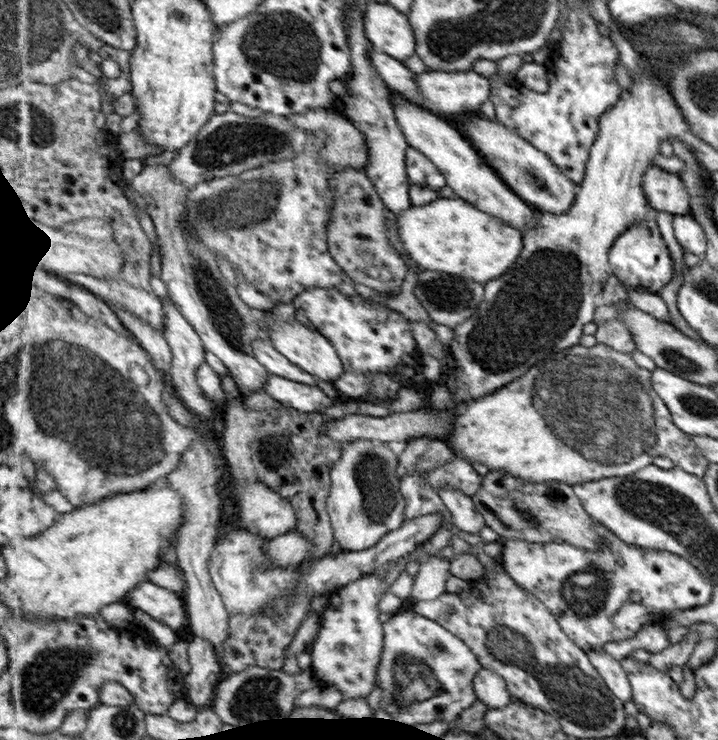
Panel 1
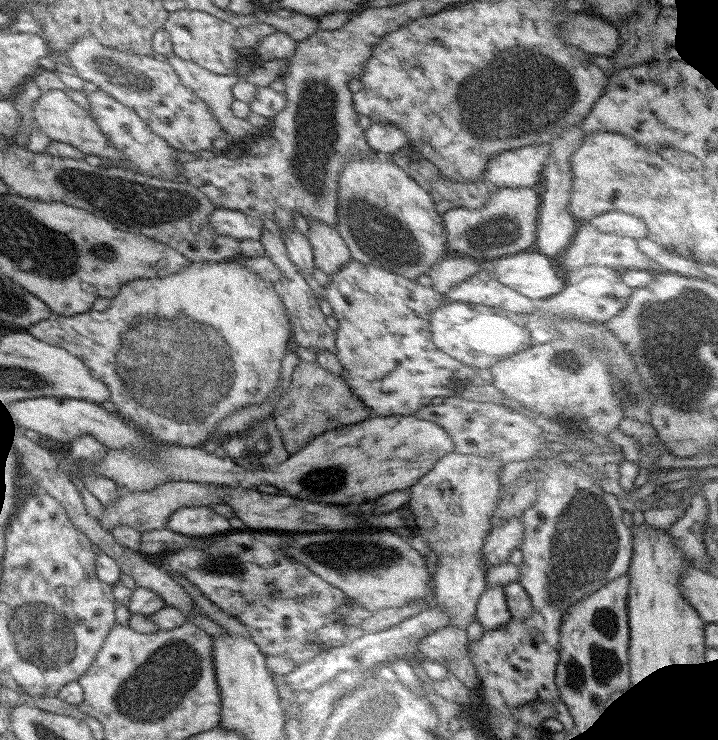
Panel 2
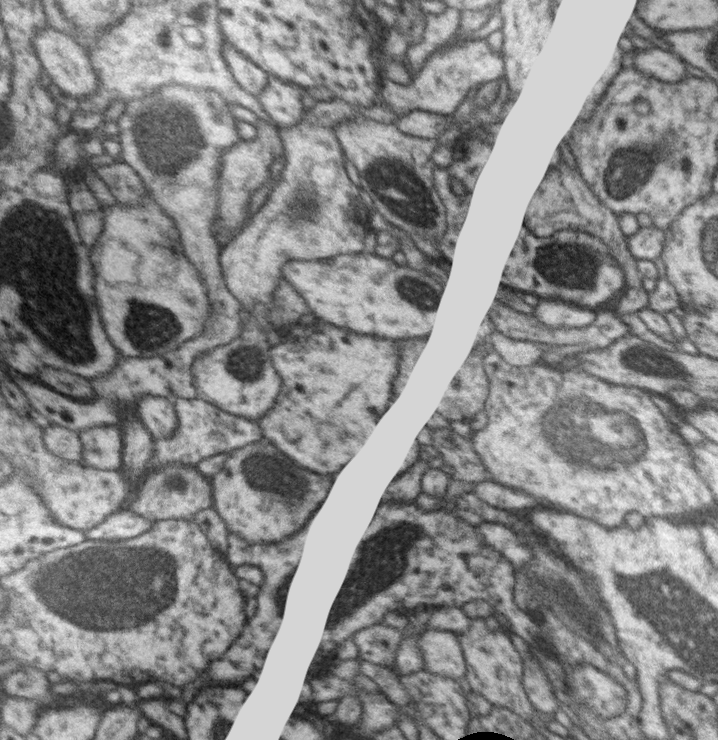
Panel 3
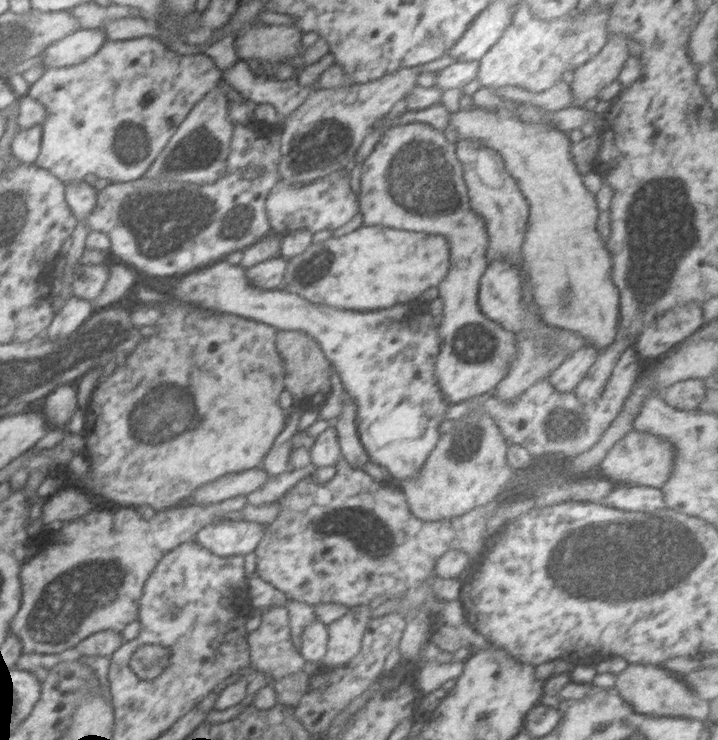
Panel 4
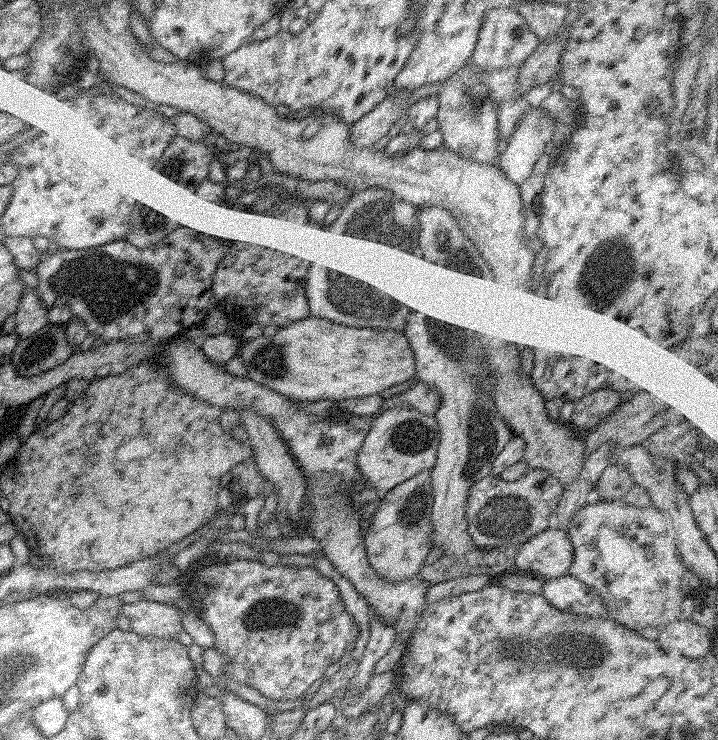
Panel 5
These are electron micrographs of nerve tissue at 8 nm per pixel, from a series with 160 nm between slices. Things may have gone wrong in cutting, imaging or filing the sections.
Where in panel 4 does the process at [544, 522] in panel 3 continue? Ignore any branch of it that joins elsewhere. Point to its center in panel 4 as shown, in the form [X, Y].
[87, 580]

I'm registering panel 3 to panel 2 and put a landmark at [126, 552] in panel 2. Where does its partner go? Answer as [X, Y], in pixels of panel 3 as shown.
[646, 297]

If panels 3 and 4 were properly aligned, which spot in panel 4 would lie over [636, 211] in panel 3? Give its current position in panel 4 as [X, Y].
[104, 175]

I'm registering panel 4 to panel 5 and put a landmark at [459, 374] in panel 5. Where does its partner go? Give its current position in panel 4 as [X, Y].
[519, 267]

